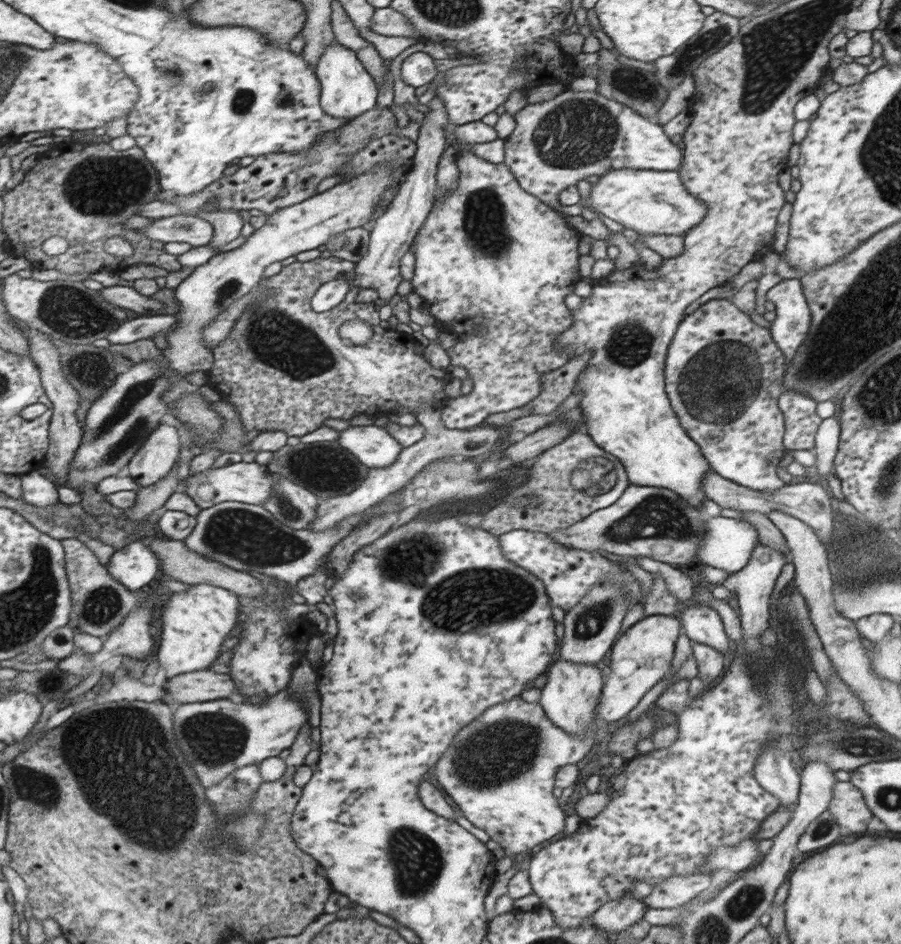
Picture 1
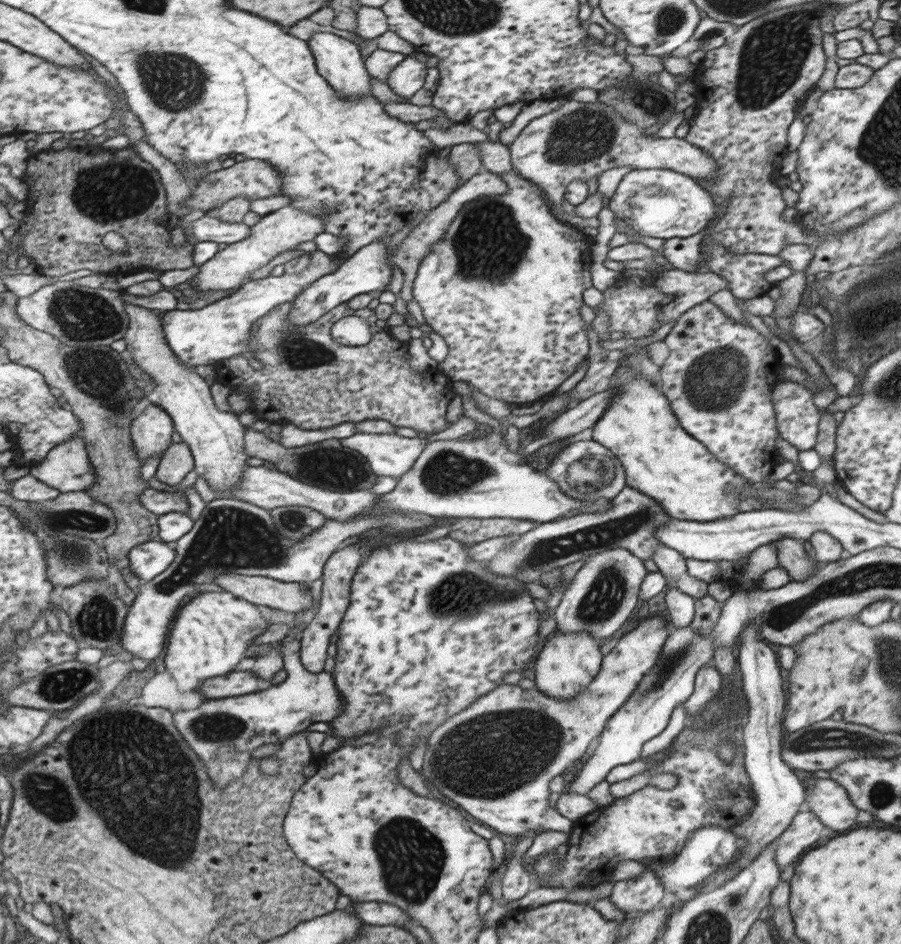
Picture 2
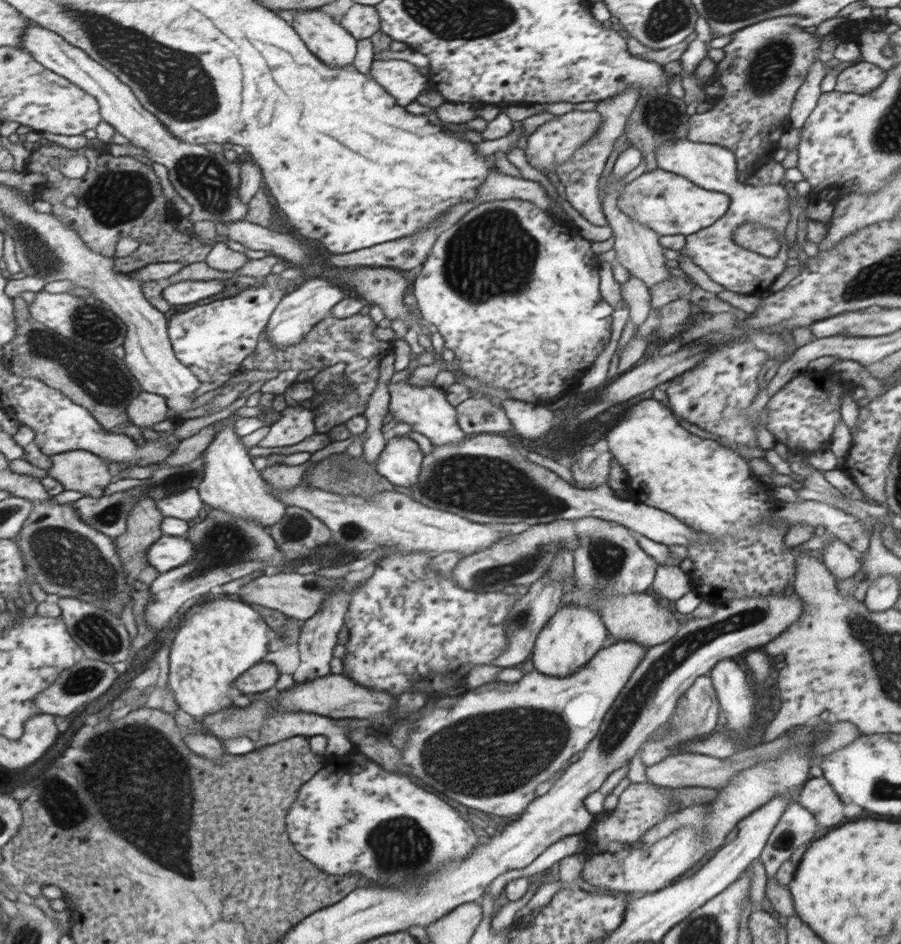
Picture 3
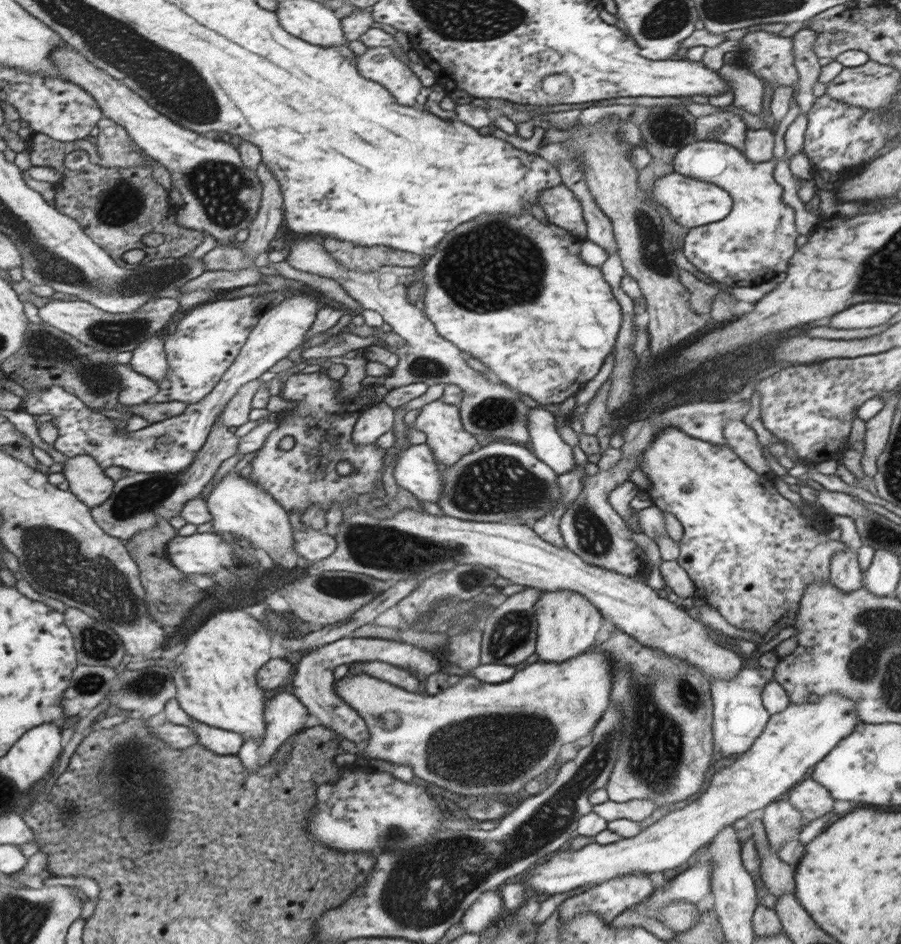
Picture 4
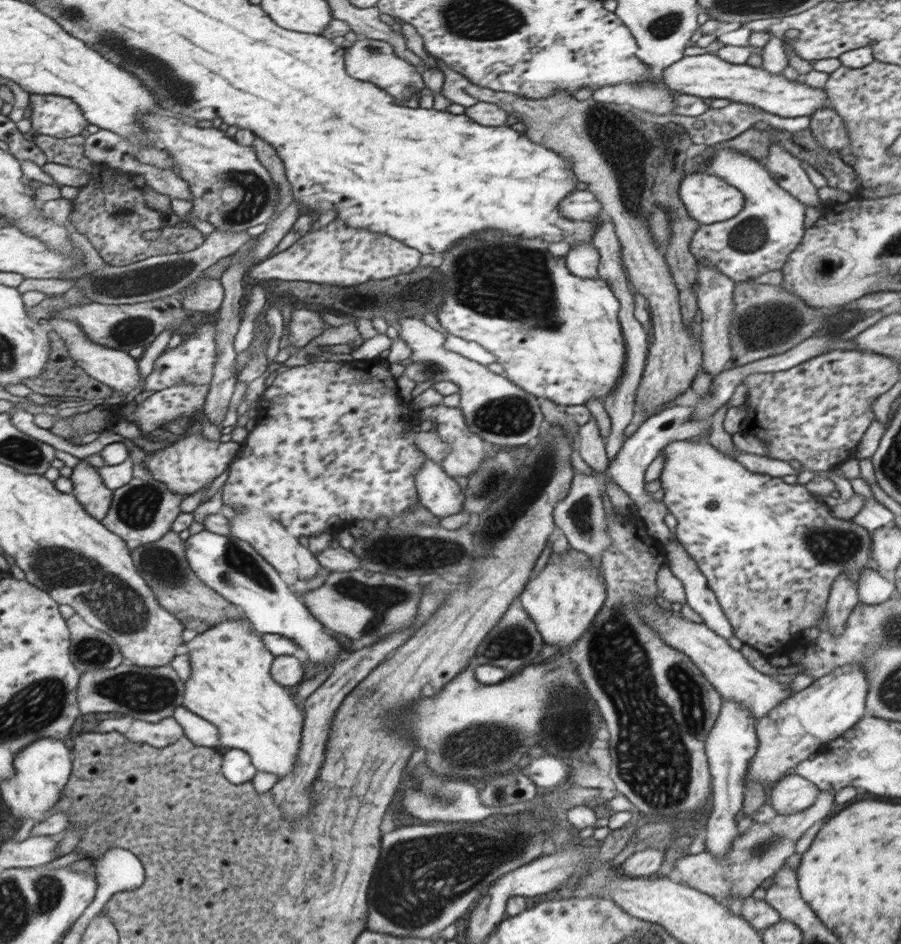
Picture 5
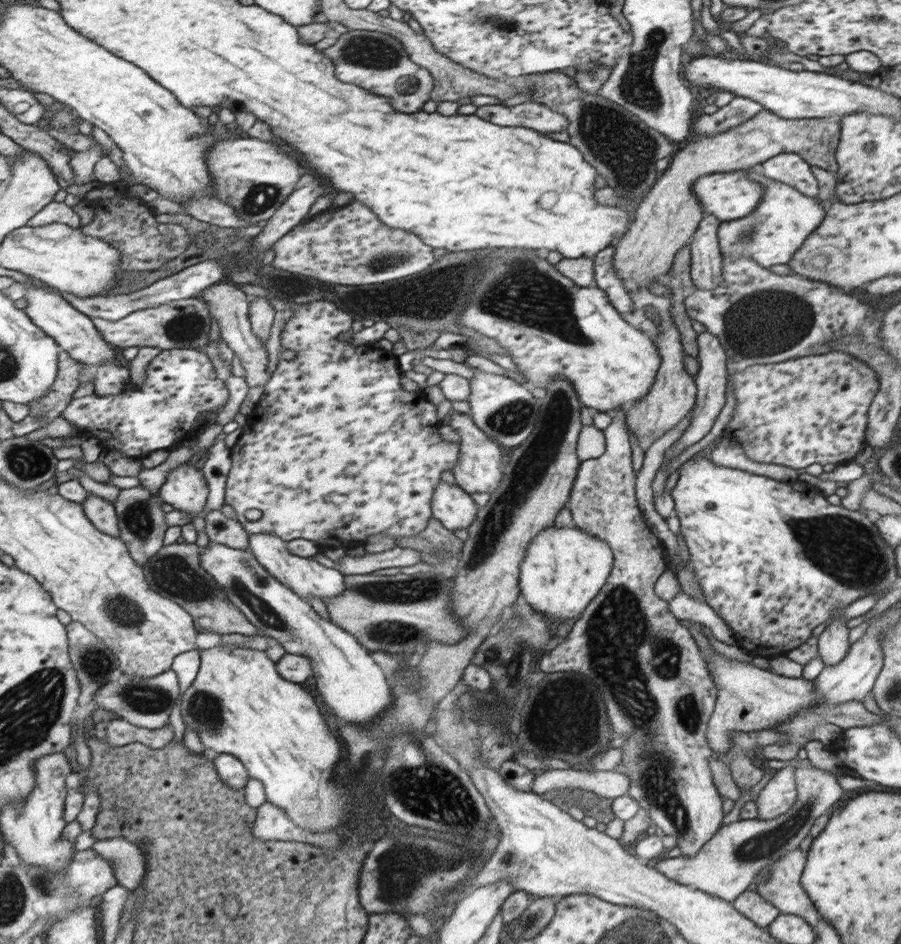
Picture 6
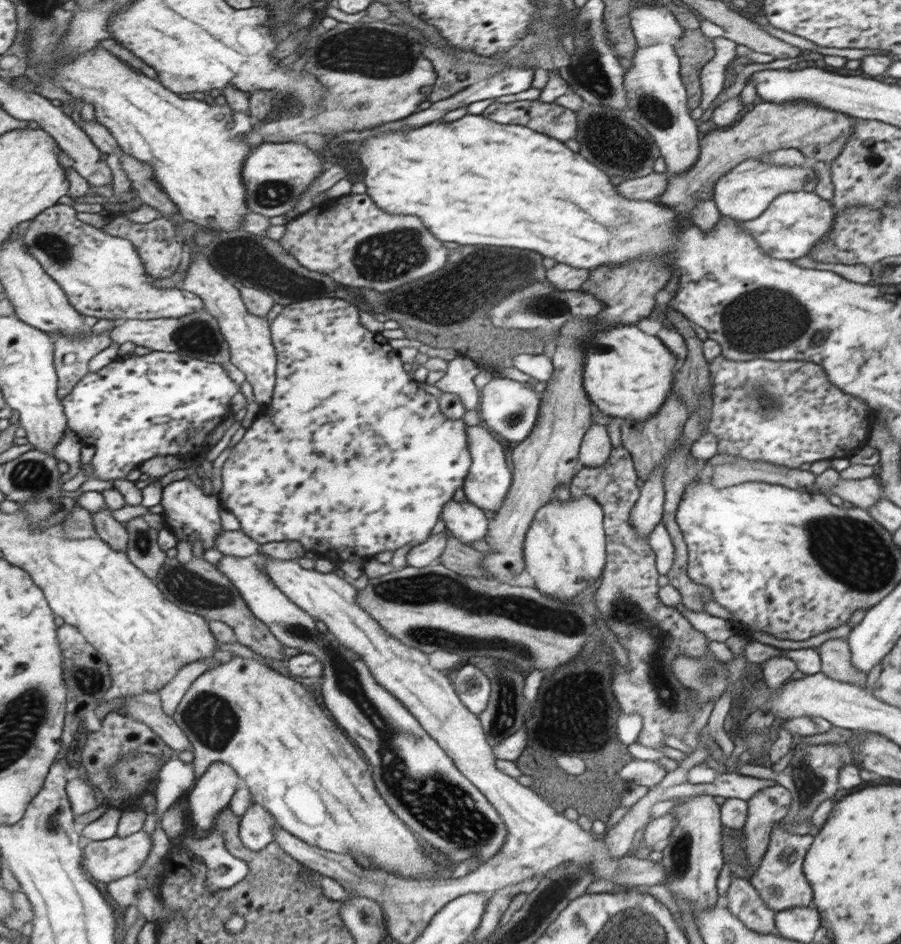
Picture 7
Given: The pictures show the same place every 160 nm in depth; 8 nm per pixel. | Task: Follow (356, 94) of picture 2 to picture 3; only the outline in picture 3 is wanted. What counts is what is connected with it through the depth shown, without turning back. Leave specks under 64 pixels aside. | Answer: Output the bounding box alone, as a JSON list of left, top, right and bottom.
[292,8,357,68]

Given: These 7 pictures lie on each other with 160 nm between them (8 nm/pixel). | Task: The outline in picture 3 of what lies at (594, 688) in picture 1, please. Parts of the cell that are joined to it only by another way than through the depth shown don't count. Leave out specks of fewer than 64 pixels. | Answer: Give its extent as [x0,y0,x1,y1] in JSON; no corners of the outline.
[532,604,609,677]

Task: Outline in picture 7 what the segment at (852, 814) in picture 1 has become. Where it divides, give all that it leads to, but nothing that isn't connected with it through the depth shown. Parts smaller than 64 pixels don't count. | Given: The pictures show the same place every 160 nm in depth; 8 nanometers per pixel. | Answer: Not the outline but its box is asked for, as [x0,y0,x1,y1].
[743,785,793,877]

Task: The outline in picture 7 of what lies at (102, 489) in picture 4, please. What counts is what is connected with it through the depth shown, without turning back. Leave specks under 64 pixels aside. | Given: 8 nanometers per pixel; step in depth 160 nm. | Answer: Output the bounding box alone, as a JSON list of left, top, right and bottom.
[92,508,129,553]

